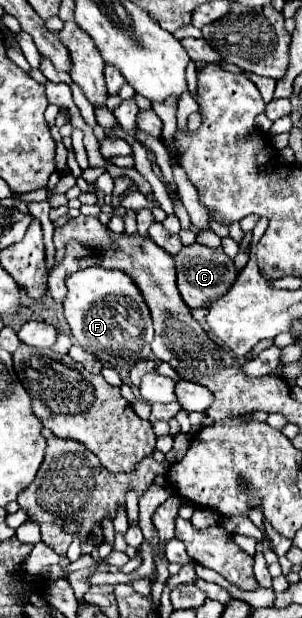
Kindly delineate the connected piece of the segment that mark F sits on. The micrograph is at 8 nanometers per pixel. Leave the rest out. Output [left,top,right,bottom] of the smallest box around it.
[63,266,153,366]

